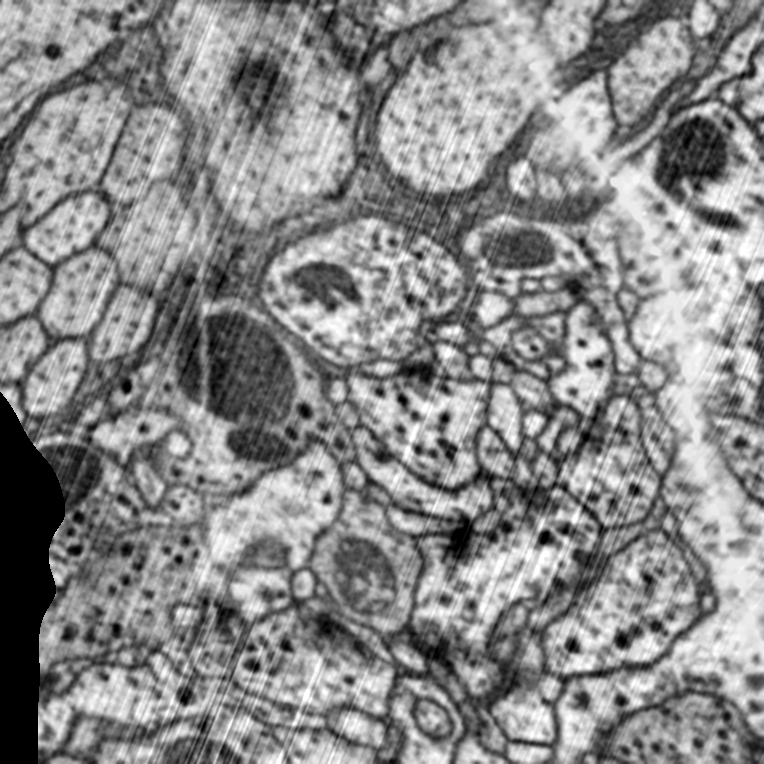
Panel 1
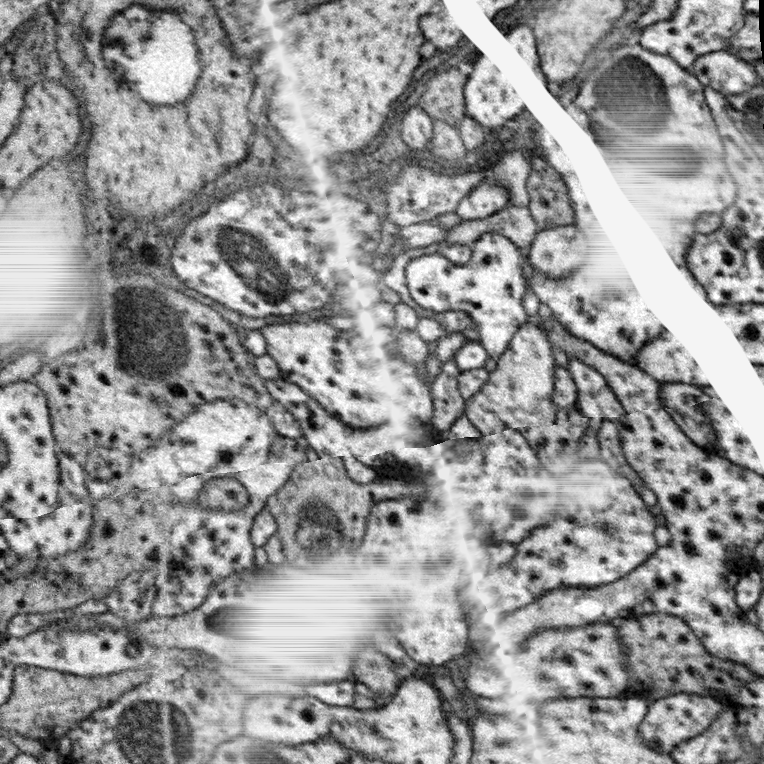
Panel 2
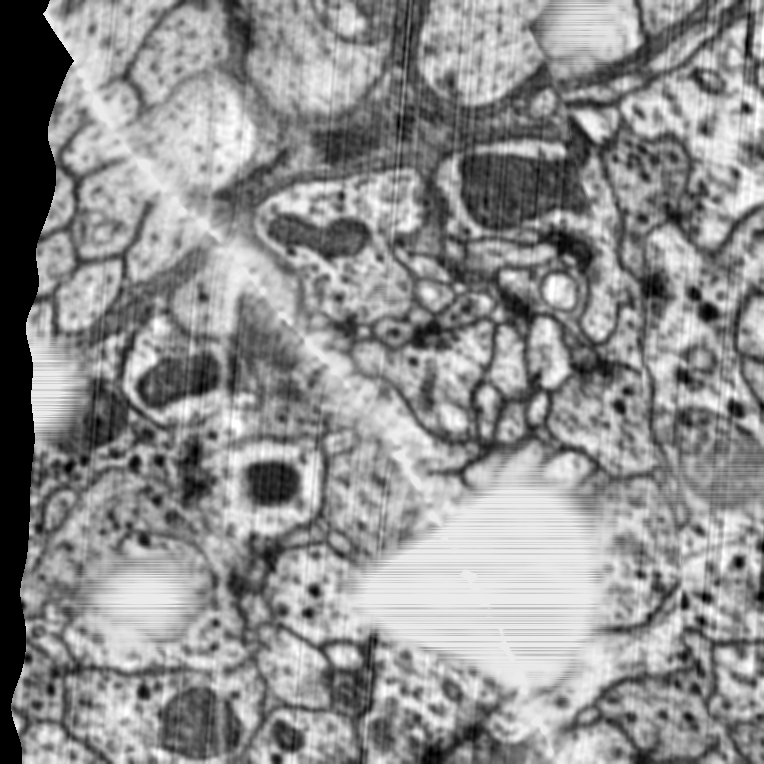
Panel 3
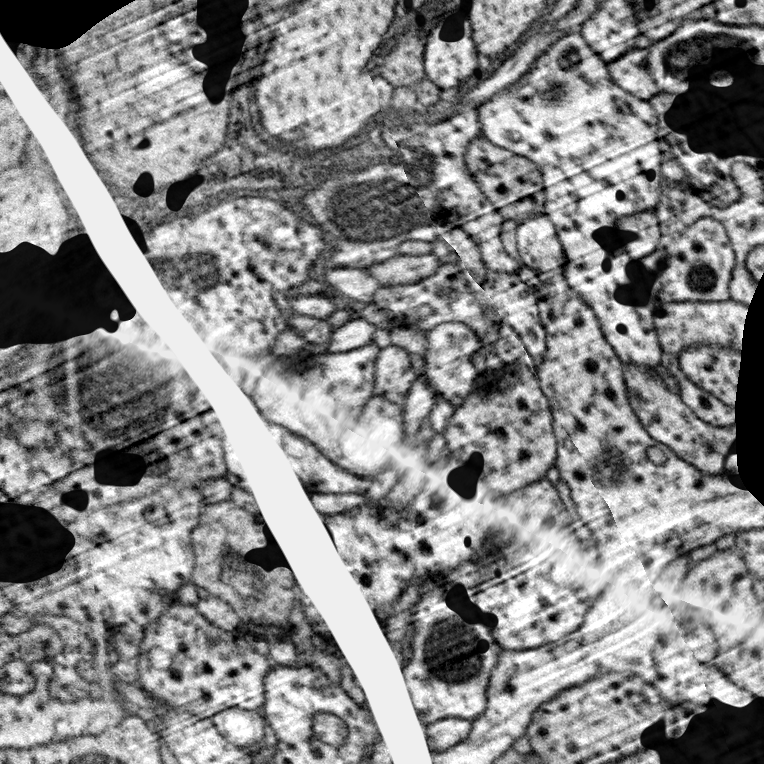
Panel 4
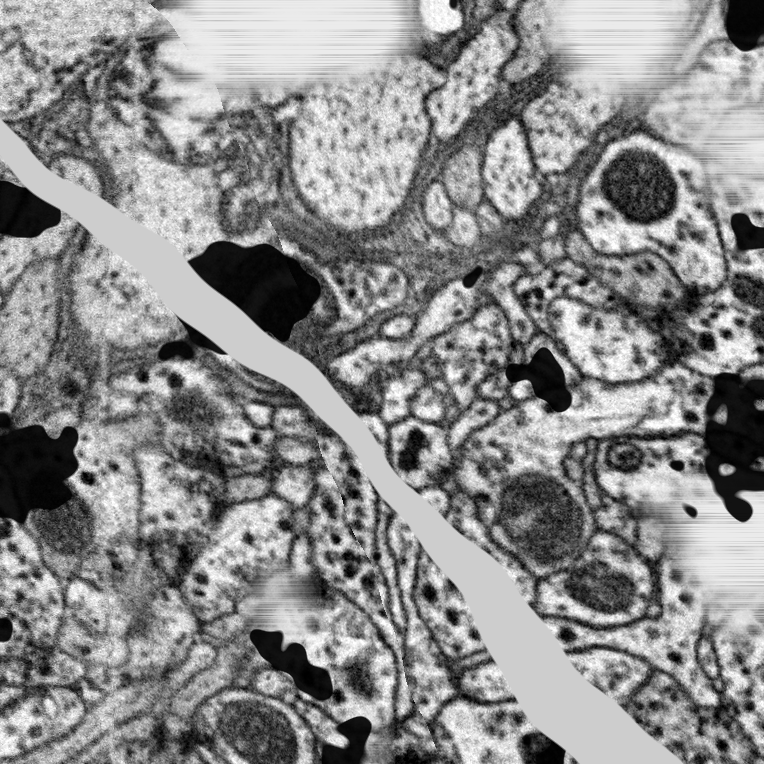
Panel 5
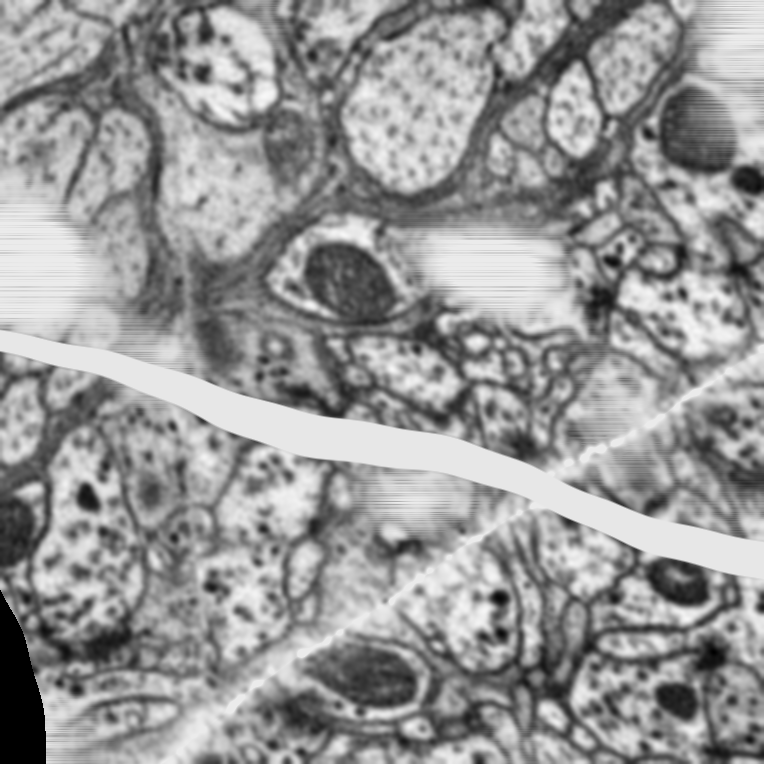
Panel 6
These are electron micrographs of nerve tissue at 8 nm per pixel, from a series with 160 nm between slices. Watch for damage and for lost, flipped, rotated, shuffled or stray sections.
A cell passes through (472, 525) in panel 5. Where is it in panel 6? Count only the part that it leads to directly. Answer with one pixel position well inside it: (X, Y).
(574, 548)

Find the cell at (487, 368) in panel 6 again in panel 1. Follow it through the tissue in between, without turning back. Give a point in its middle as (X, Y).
(452, 358)

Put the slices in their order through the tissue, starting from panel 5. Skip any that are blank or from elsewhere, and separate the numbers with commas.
5, 6, 2, 1, 4, 3

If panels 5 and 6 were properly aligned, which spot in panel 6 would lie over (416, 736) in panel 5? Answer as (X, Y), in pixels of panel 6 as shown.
(541, 660)

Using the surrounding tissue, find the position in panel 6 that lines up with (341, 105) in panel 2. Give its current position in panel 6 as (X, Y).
(426, 121)

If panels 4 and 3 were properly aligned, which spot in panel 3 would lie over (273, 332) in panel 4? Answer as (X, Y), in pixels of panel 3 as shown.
(409, 295)

